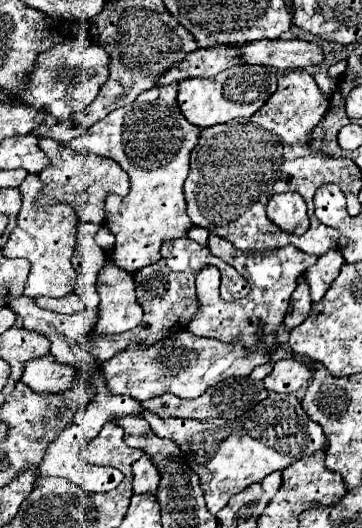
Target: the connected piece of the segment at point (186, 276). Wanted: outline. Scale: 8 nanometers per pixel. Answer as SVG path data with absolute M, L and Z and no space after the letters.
M183 237L164 240L160 253L161 259L158 263L148 265L134 275L136 297L138 297L140 307L144 309L142 325L138 325L132 331L120 333L120 335L94 339L88 353L92 353L92 357L96 357L98 361L106 361L106 359L114 357L116 353L126 349L128 343L142 343L142 341L152 343L152 341L164 339L168 333L174 333L176 329L186 329L186 325L192 321L192 317L200 309L196 287L194 287L194 277L206 266L216 265L220 269L220 273L222 273L222 291L220 293L222 293L224 301L242 299L250 291L248 281L240 273L236 273L236 269L232 269L228 263L222 263L218 257L212 257L207 246L202 247L192 239Z

